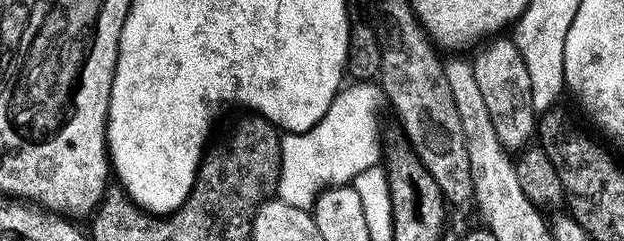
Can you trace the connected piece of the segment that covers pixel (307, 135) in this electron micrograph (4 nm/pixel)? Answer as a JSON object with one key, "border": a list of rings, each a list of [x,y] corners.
{"border":[[[350,82],[342,86],[337,96],[331,101],[327,113],[311,129],[289,133],[281,141],[281,172],[277,182],[276,198],[287,205],[295,205],[299,209],[309,211],[313,202],[328,187],[340,187],[352,184],[353,178],[363,169],[378,166],[383,159],[381,149],[381,127],[377,124],[377,114],[383,107],[383,92],[376,82]]]}

